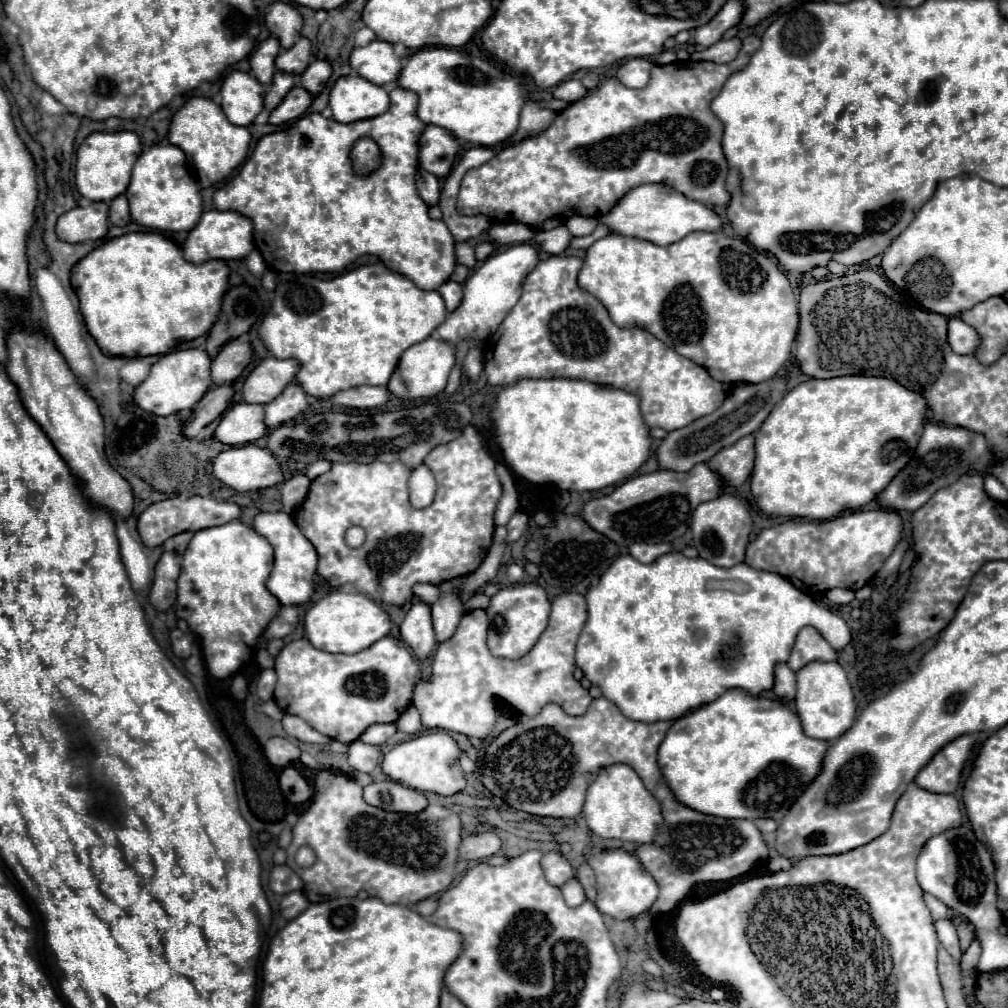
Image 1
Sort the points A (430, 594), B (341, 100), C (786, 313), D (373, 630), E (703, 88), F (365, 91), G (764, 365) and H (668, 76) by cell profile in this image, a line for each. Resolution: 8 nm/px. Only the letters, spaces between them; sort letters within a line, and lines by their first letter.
A
B F
C G
D
E H

